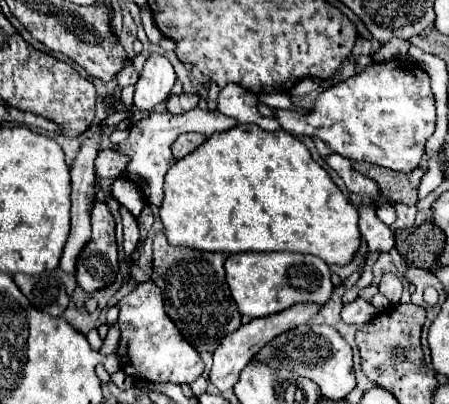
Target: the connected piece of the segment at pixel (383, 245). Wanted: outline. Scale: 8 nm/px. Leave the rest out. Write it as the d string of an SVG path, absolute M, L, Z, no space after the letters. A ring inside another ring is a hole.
M363 203L357 207L359 211L359 233L363 235L369 252L367 257L377 251L389 251L393 249L395 245L395 239L393 239L393 229L389 225L385 225L377 215L377 207L373 203Z

